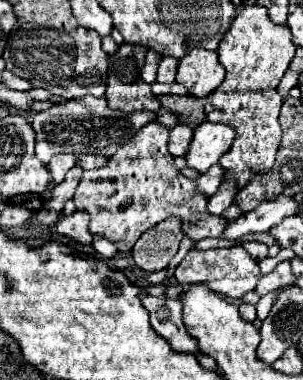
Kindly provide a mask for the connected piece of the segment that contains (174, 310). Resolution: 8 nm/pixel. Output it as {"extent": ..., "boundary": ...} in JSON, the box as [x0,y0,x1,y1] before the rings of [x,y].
{"extent":[143,296,197,352],"boundary":[[[145,296],[143,306],[147,308],[151,316],[153,330],[163,336],[173,350],[177,352],[197,352],[197,340],[187,332],[183,314],[181,314],[181,302],[171,298],[155,298]]]}

